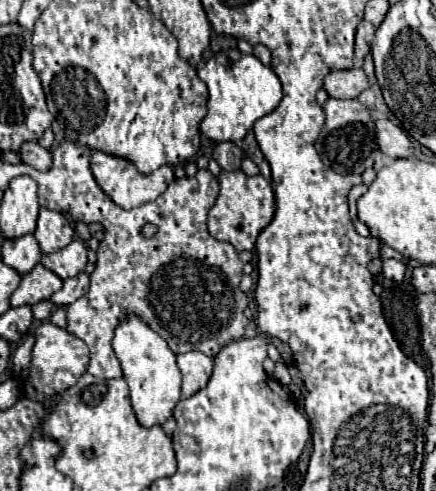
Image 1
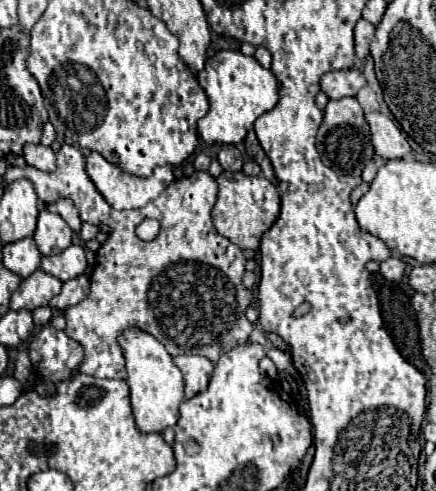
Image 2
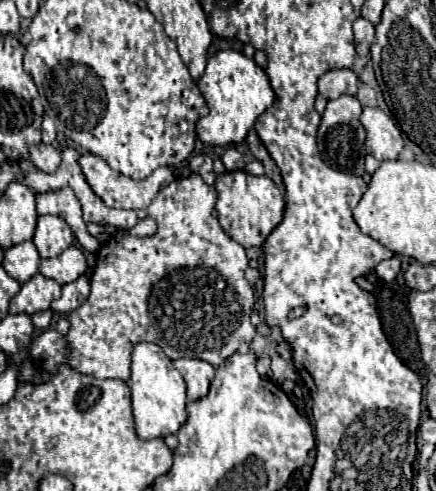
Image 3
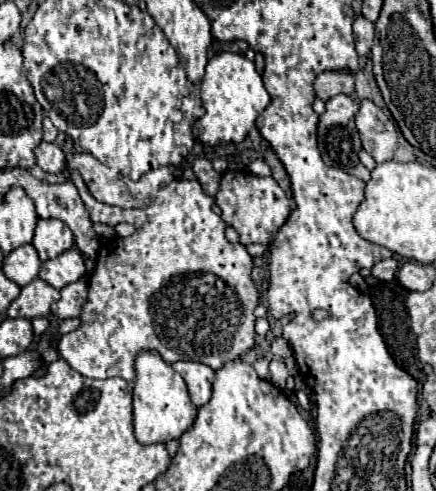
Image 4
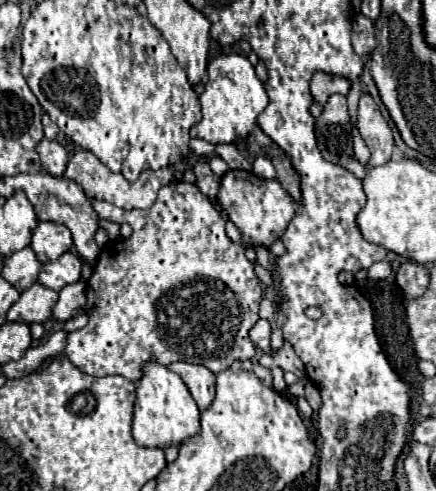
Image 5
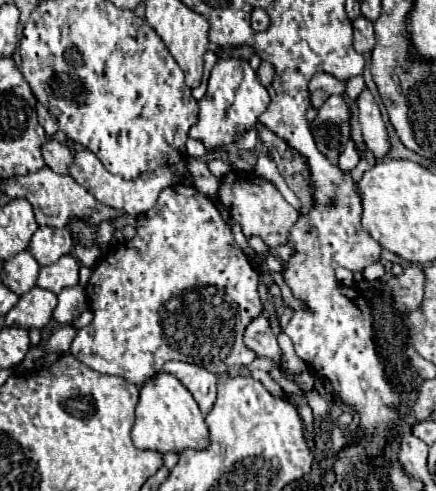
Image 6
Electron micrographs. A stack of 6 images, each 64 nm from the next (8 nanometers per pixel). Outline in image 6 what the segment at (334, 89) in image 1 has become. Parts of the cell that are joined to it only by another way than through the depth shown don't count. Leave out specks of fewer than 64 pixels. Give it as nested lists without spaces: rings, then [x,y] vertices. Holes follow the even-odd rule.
[[[314,74],[308,84],[310,104],[314,108],[320,108],[328,96],[342,94],[344,90],[346,90],[346,86],[340,80],[336,80],[332,74]]]

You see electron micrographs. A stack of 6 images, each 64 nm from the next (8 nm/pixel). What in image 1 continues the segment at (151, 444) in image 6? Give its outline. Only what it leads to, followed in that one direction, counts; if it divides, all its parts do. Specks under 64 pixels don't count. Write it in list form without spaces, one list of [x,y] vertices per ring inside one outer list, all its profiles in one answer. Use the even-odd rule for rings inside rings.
[[[130,314],[116,328],[112,346],[122,364],[124,380],[130,386],[130,400],[140,426],[152,428],[156,424],[164,424],[166,420],[170,420],[180,400],[182,374],[176,364],[176,356],[168,348],[168,344],[160,336],[156,336],[156,332],[148,328],[148,324],[144,324],[140,318]]]

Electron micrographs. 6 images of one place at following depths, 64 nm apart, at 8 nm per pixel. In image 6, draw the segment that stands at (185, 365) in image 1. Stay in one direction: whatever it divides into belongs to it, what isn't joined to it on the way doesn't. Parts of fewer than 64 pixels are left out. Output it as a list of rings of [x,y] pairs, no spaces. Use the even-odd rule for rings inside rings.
[[[166,362],[160,370],[160,374],[172,374],[176,376],[184,388],[194,396],[198,402],[202,414],[208,414],[216,402],[218,394],[218,376],[208,372],[206,368],[200,368],[196,364],[186,362]]]

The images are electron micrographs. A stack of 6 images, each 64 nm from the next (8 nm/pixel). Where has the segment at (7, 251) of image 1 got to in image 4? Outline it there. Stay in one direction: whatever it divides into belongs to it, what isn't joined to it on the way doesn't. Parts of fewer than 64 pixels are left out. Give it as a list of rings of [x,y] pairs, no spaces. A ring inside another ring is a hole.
[[[24,244],[16,250],[12,250],[10,254],[4,256],[4,268],[2,272],[6,274],[8,280],[16,282],[20,288],[30,284],[38,272],[40,272],[40,258],[34,250],[32,244]]]

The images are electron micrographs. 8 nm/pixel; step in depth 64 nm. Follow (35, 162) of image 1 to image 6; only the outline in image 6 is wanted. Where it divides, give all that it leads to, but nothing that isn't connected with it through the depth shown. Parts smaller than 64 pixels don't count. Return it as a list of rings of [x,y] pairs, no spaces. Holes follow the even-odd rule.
[[[48,140],[42,148],[42,154],[44,154],[44,162],[48,168],[52,168],[54,172],[60,172],[60,174],[68,174],[70,164],[74,160],[68,146],[64,146],[56,140]]]

